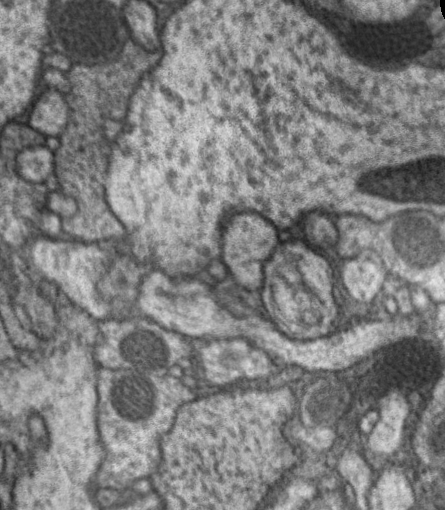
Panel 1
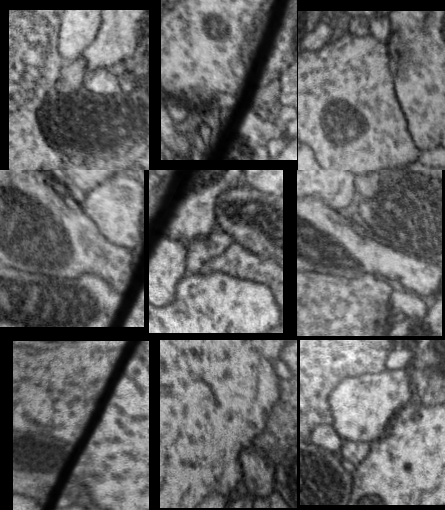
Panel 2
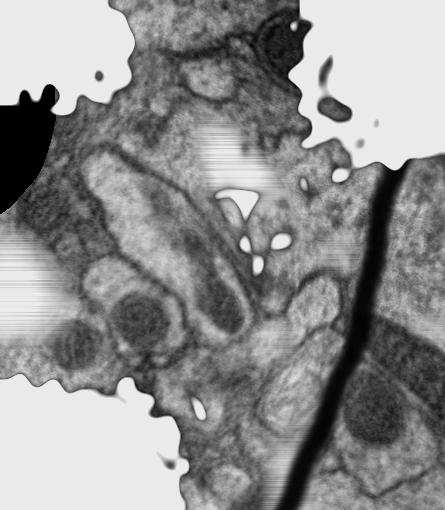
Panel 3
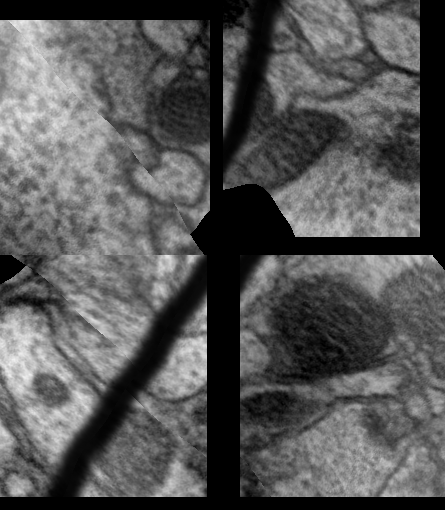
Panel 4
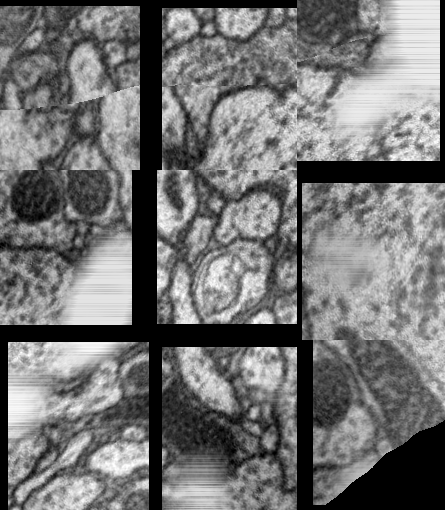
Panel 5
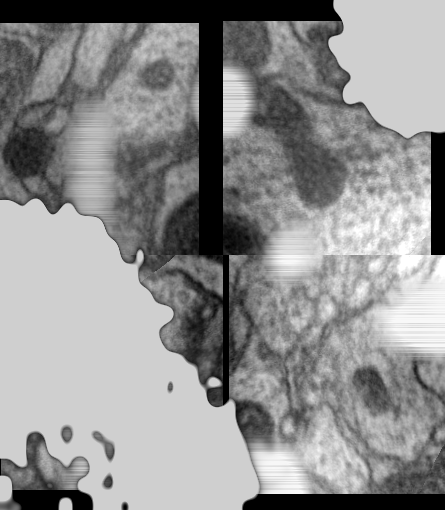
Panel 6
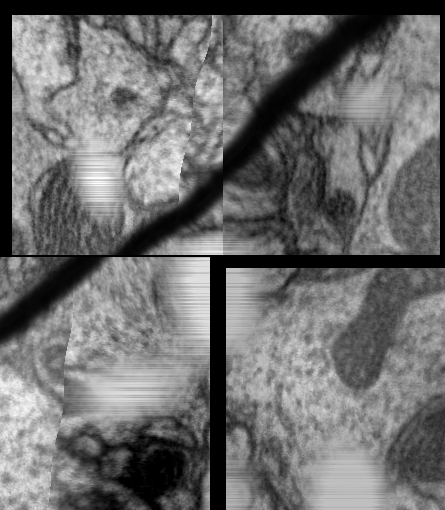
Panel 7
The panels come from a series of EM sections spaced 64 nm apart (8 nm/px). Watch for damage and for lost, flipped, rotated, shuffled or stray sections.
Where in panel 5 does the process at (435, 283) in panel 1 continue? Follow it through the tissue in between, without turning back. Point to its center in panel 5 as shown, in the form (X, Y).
(327, 424)

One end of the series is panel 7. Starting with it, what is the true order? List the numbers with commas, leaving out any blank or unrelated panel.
7, 6, 4, 2, 3, 5, 1

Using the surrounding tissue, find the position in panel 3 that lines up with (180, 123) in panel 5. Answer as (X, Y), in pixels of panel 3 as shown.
(183, 204)

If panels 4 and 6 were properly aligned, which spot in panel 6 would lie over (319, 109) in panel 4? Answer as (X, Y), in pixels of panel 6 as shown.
(292, 94)

